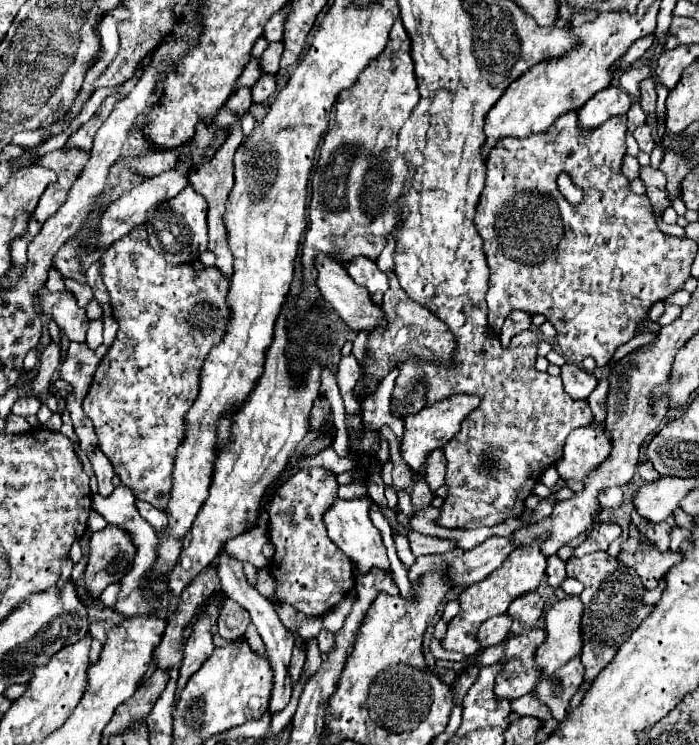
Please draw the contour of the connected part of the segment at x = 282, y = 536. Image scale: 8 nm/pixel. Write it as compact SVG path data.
M323 467L301 469L293 475L271 501L269 541L275 547L271 573L277 585L273 603L289 603L297 611L321 617L329 613L355 585L351 559L329 539L323 515L337 501L339 483Z

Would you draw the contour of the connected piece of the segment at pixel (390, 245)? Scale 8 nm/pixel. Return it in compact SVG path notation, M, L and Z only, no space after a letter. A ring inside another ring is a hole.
M390 234L387 238L387 245L385 249L381 252L381 255L378 257L376 263L379 269L383 272L394 271L394 259L393 253L395 252L395 237L393 234Z

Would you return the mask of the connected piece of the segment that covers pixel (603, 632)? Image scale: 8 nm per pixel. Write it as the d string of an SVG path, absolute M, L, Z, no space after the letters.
M597 551L581 559L567 559L567 575L579 579L585 585L581 593L581 599L585 603L581 661L585 665L585 679L593 681L599 671L615 657L619 645L627 639L629 631L633 631L651 613L653 607L641 603L645 589L635 571L621 567L617 559L609 557L605 551Z

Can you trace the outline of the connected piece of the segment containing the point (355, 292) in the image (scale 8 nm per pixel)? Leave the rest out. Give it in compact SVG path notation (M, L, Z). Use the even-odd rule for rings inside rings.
M319 255L317 257L317 269L319 269L319 291L323 295L323 299L327 303L331 303L331 307L337 311L337 315L353 329L353 331L373 331L377 327L385 327L387 319L385 313L381 309L381 305L371 301L369 291L365 291L363 287L359 287L345 269L339 267L339 263L335 263L331 257Z

